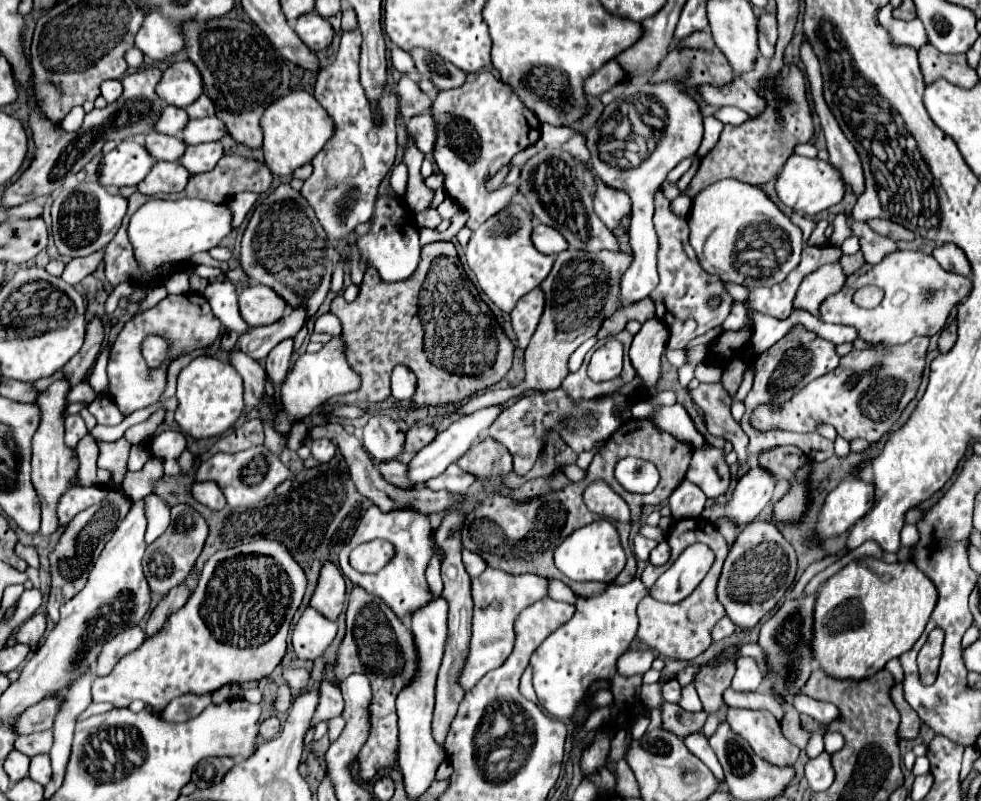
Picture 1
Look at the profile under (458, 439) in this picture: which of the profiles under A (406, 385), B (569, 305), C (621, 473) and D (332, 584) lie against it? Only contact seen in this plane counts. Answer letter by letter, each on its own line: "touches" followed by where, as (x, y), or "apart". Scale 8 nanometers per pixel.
A: apart
B: touches (482, 407)
C: apart
D: apart

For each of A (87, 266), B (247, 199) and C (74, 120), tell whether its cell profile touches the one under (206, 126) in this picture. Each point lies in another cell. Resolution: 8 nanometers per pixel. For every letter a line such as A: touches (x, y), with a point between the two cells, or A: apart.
A: apart
B: apart
C: apart

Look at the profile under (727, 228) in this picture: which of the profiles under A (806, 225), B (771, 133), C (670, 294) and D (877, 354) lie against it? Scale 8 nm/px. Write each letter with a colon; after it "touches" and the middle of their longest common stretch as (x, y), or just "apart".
A: touches (798, 227)
B: touches (728, 178)
C: touches (697, 257)
D: apart

